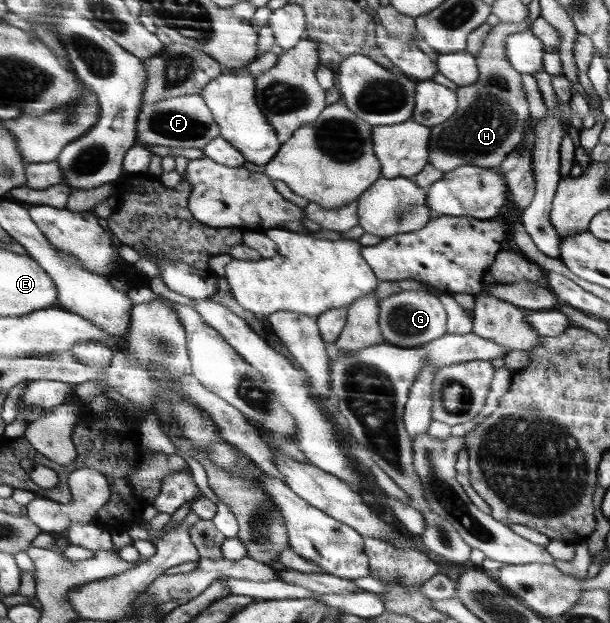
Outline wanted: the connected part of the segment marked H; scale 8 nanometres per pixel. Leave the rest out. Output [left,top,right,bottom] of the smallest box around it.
[429,17,530,172]

